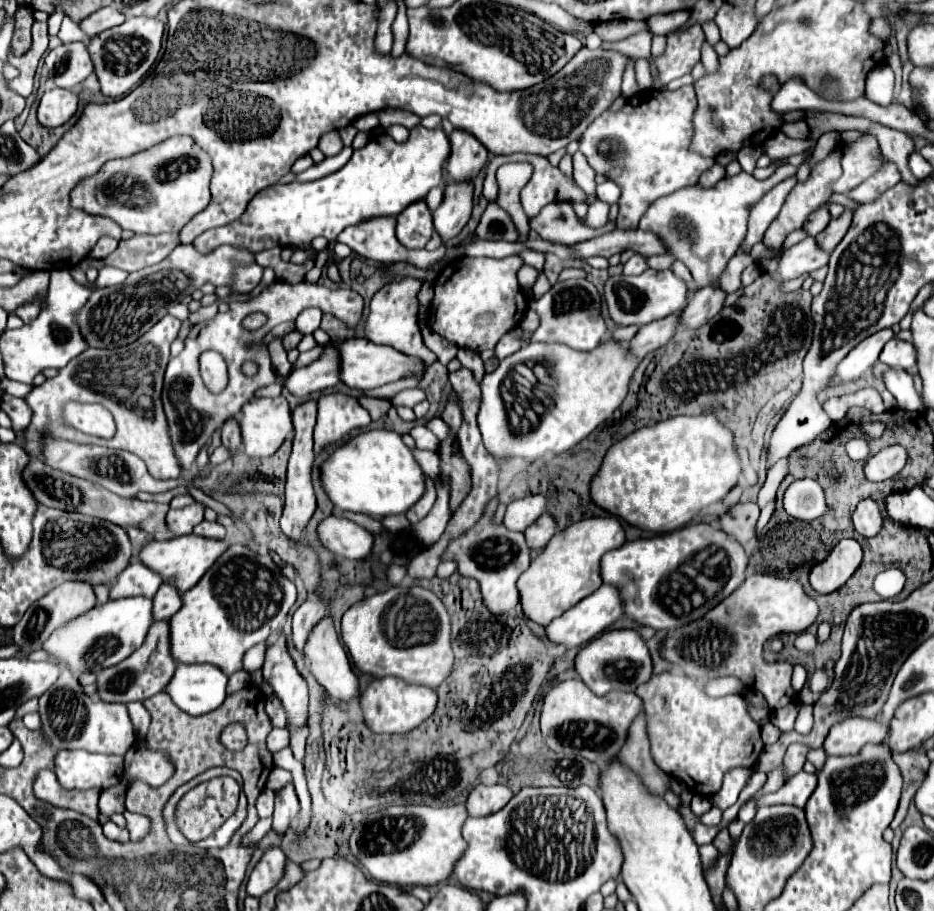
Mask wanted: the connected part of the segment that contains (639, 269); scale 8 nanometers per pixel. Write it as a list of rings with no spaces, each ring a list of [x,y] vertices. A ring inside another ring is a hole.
[[[635,253],[625,265],[623,265],[623,273],[625,275],[639,275],[647,269],[647,263],[645,263],[645,257],[641,257],[639,253]]]

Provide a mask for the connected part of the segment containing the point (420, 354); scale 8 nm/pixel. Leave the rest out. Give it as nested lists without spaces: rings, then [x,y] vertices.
[[[407,277],[399,283],[389,283],[381,291],[377,291],[371,299],[369,315],[365,319],[365,337],[377,345],[391,345],[393,349],[397,349],[405,355],[421,359],[423,367],[427,369],[431,363],[437,361],[437,357],[433,351],[429,351],[425,347],[419,325],[417,325],[417,307],[419,307],[417,293],[419,293],[419,289],[421,289],[421,281]]]

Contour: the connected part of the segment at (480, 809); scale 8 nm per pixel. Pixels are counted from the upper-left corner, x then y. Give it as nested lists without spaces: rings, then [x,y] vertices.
[[[477,785],[467,799],[467,811],[471,817],[487,817],[503,809],[513,795],[507,785]]]

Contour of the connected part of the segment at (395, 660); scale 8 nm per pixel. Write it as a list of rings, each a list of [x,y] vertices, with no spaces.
[[[391,587],[355,603],[341,621],[341,635],[355,667],[373,677],[401,677],[437,689],[453,671],[451,617],[443,601],[423,587]]]

